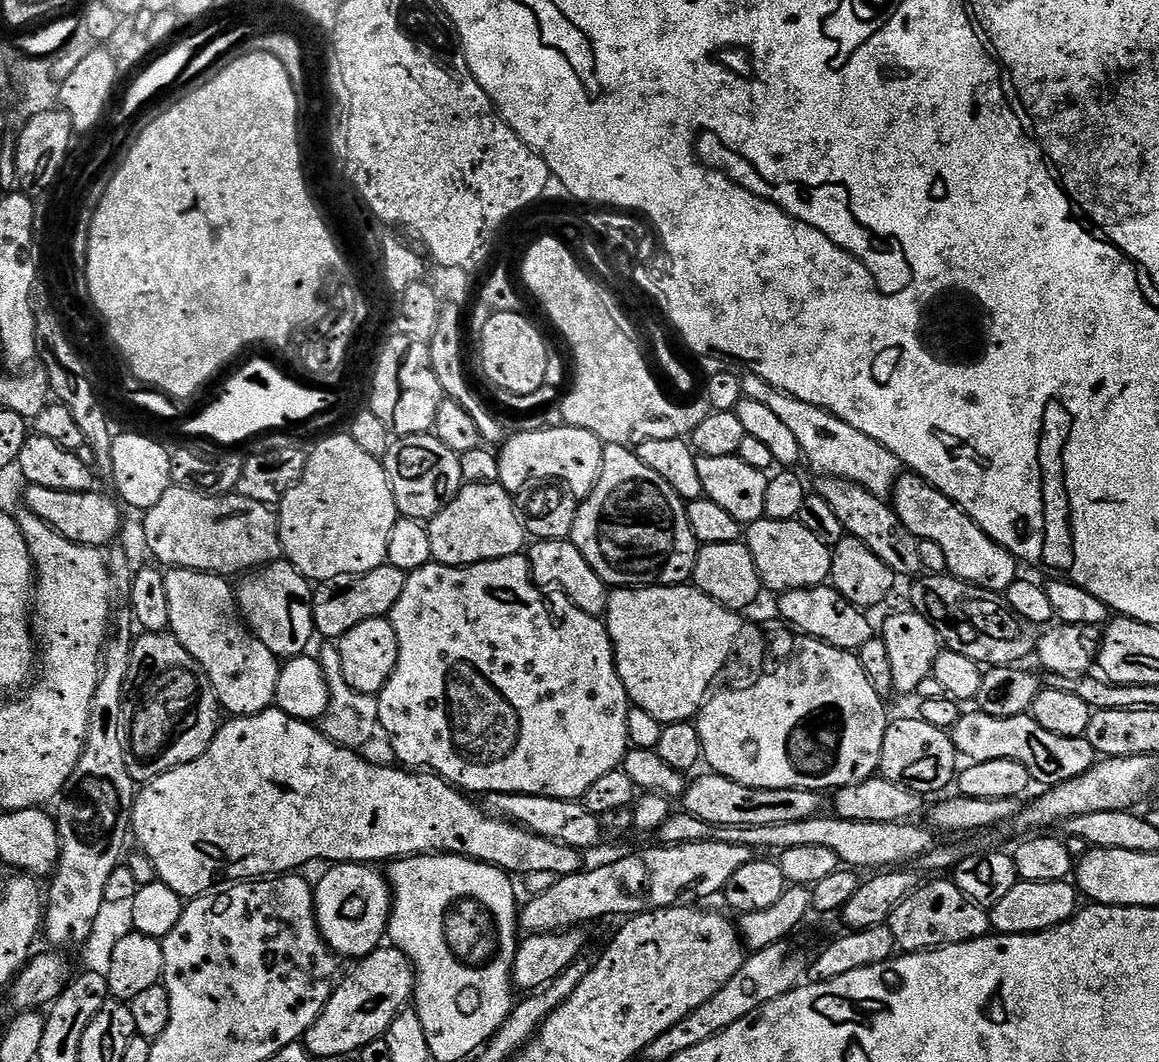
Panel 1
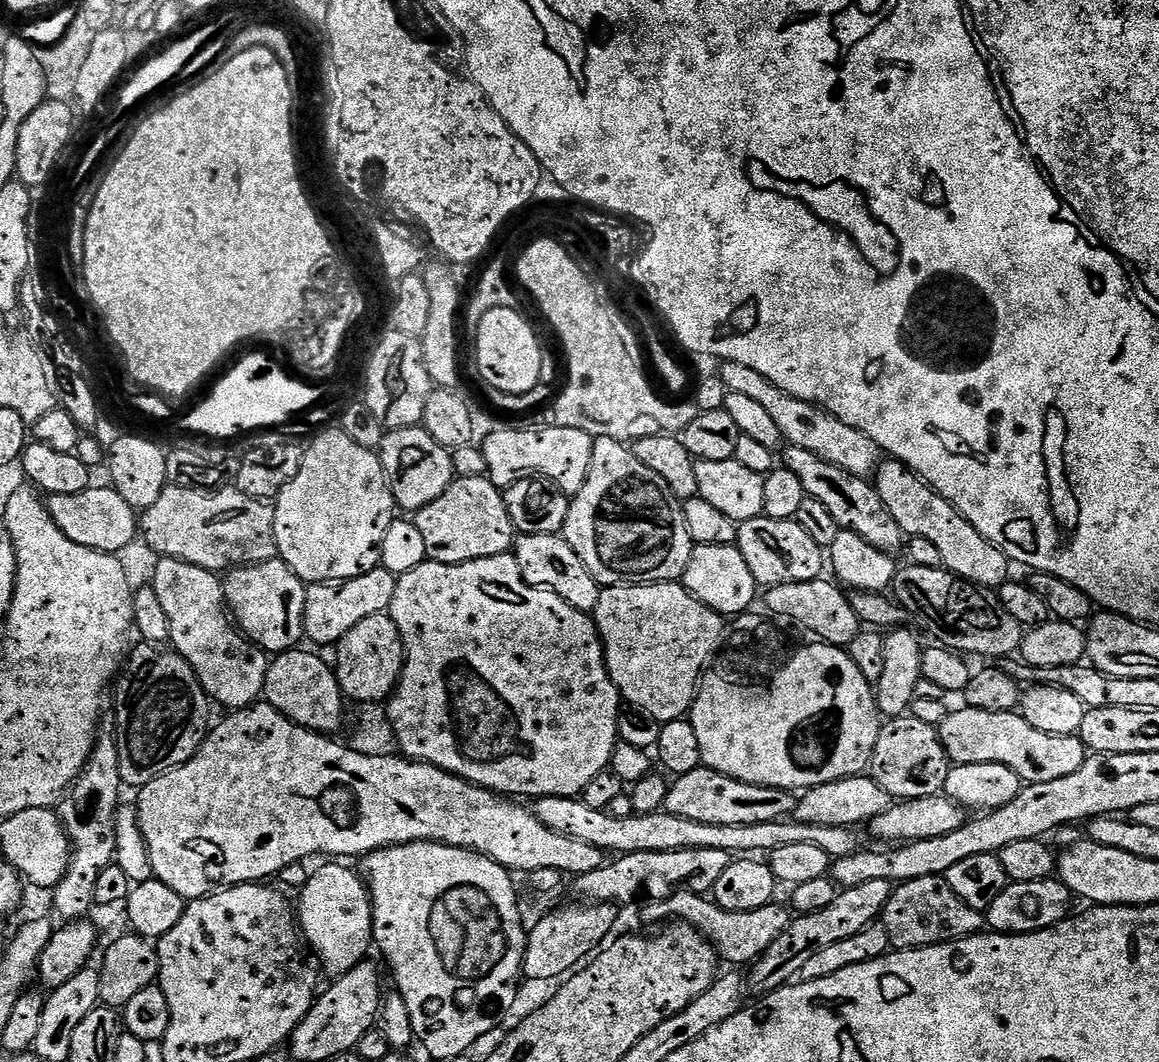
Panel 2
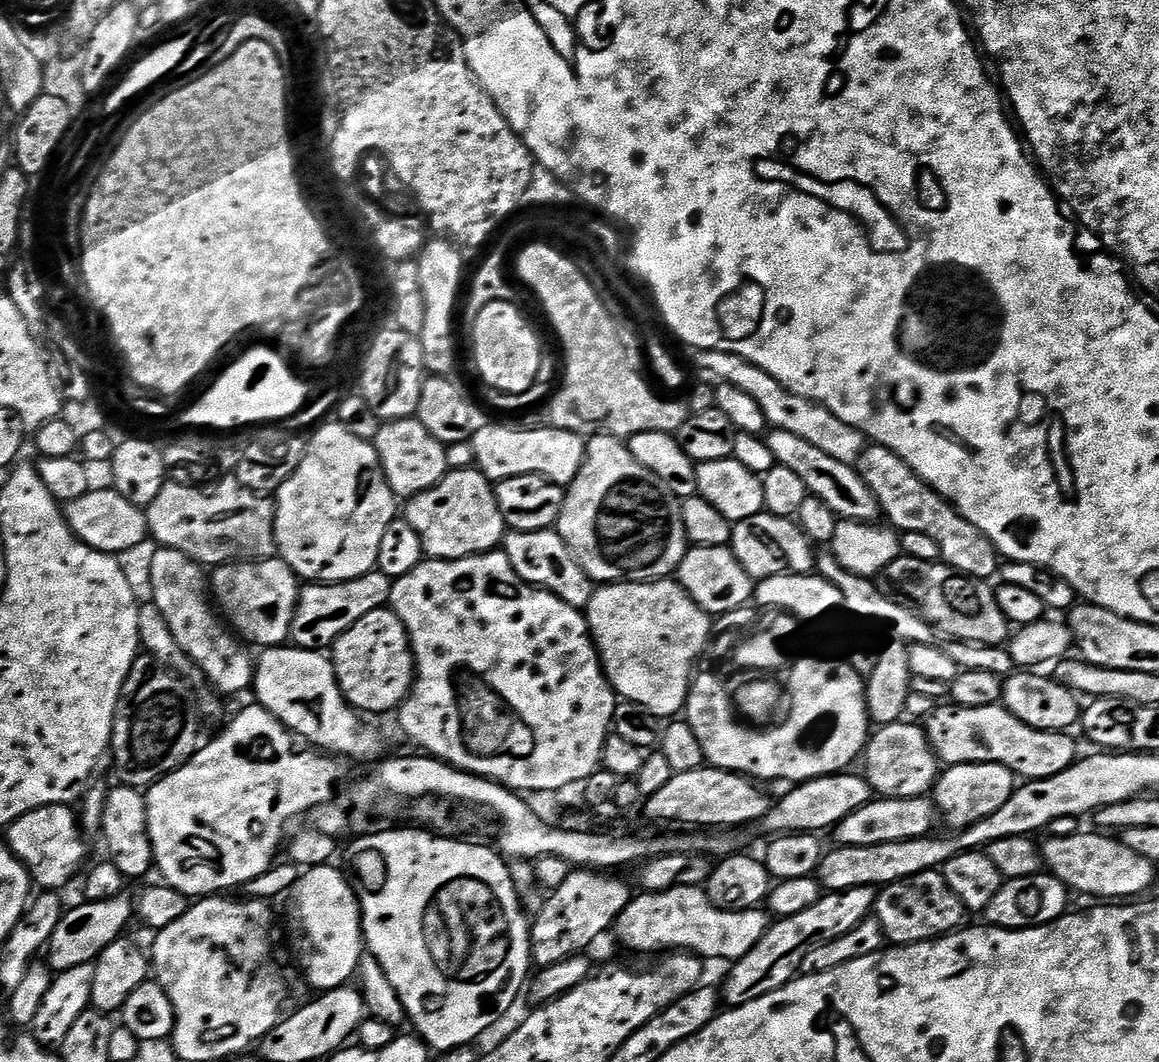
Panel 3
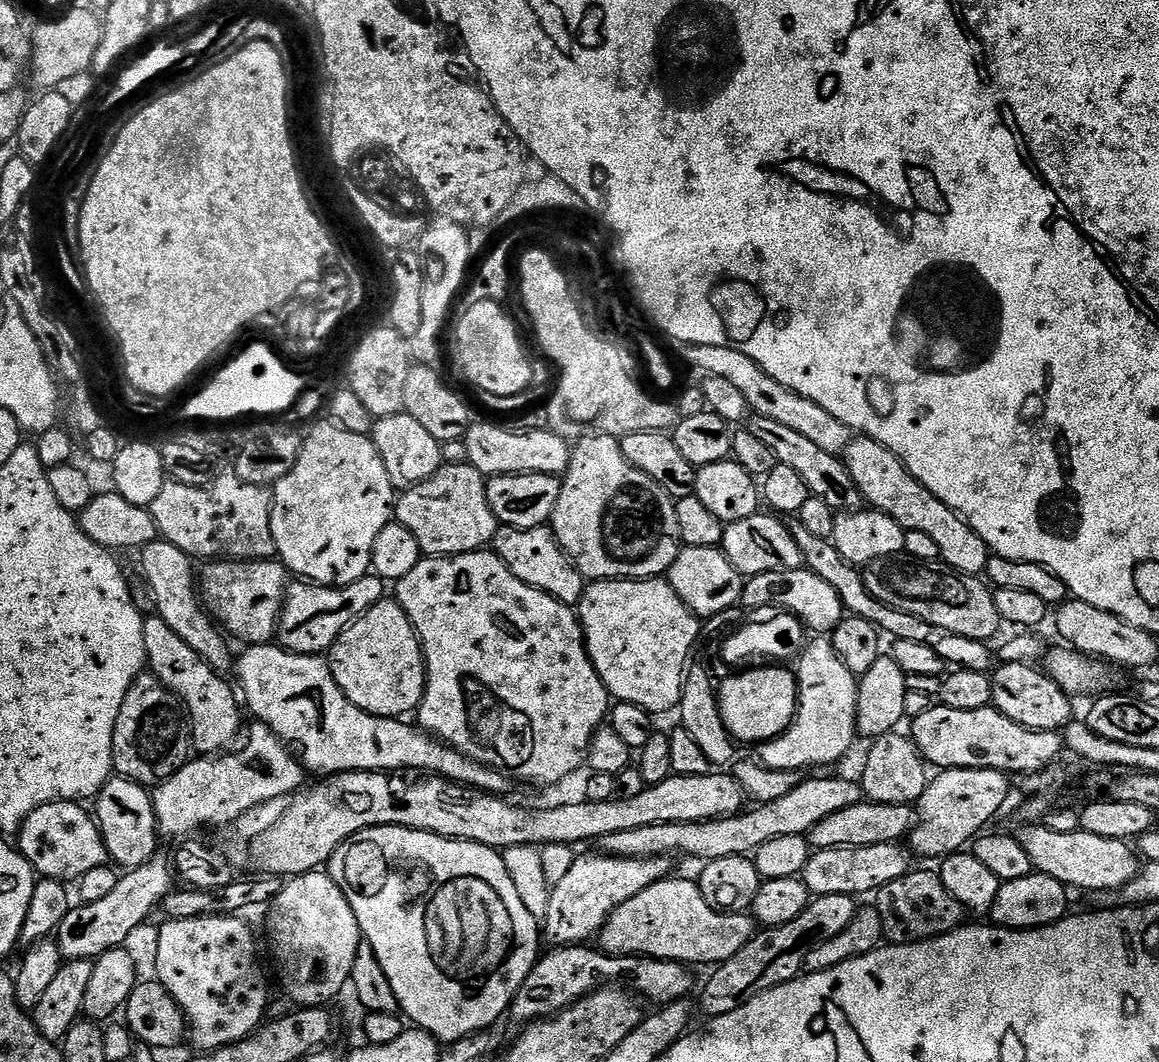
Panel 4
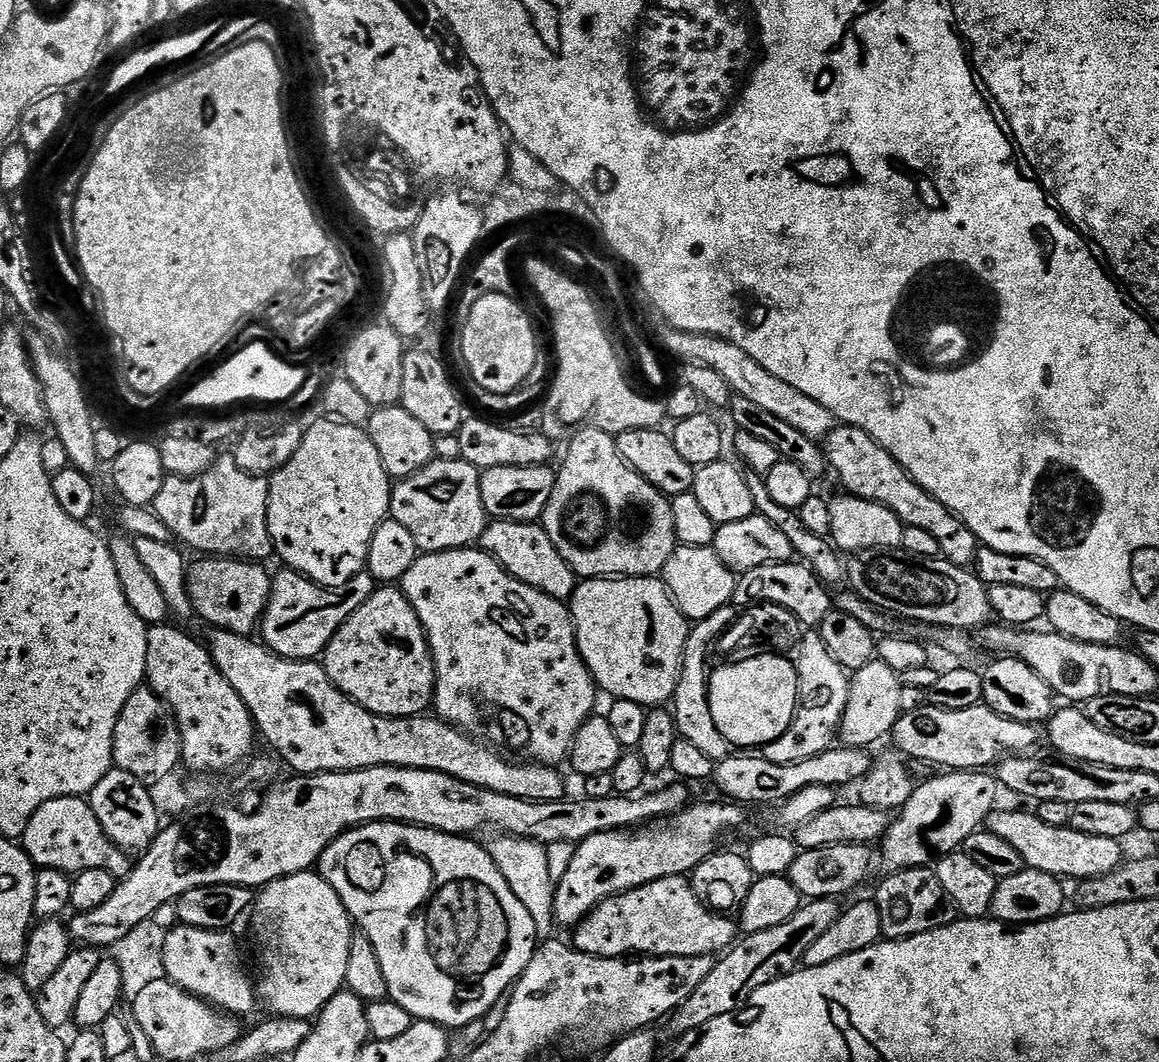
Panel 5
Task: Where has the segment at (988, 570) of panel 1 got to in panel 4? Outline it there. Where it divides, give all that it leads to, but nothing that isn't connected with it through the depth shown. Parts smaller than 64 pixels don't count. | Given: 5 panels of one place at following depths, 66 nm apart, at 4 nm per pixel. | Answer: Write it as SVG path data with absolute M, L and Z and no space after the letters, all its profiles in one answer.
M857 435L848 443L842 459L869 509L894 518L894 522L904 527L905 532L929 536L938 546L940 560L955 572L979 577L987 569L990 549L986 541L959 514L950 510L946 502L930 494L930 490L926 490L922 482L906 470L904 463L893 452L886 450L886 446L874 442L874 438L869 436Z

